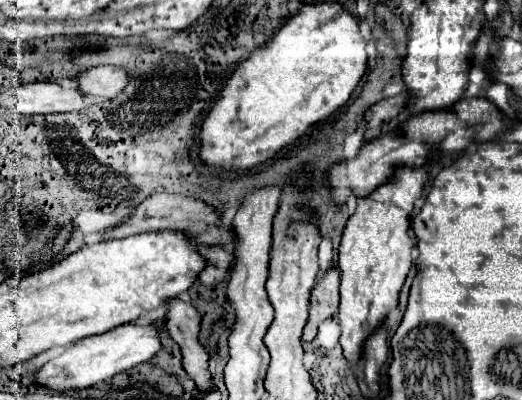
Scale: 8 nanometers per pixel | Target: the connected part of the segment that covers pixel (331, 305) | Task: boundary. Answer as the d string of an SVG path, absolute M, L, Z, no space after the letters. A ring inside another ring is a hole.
M330 270L312 290L310 298L310 318L302 334L302 342L312 342L318 334L318 326L332 318L338 310L338 282L340 276L336 270Z

